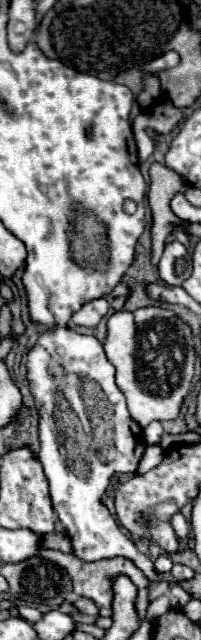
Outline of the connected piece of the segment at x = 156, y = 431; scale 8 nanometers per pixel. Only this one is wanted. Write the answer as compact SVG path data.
M151 422L145 430L145 442L147 444L159 444L161 442L161 436L163 436L163 428L161 428L161 422Z

